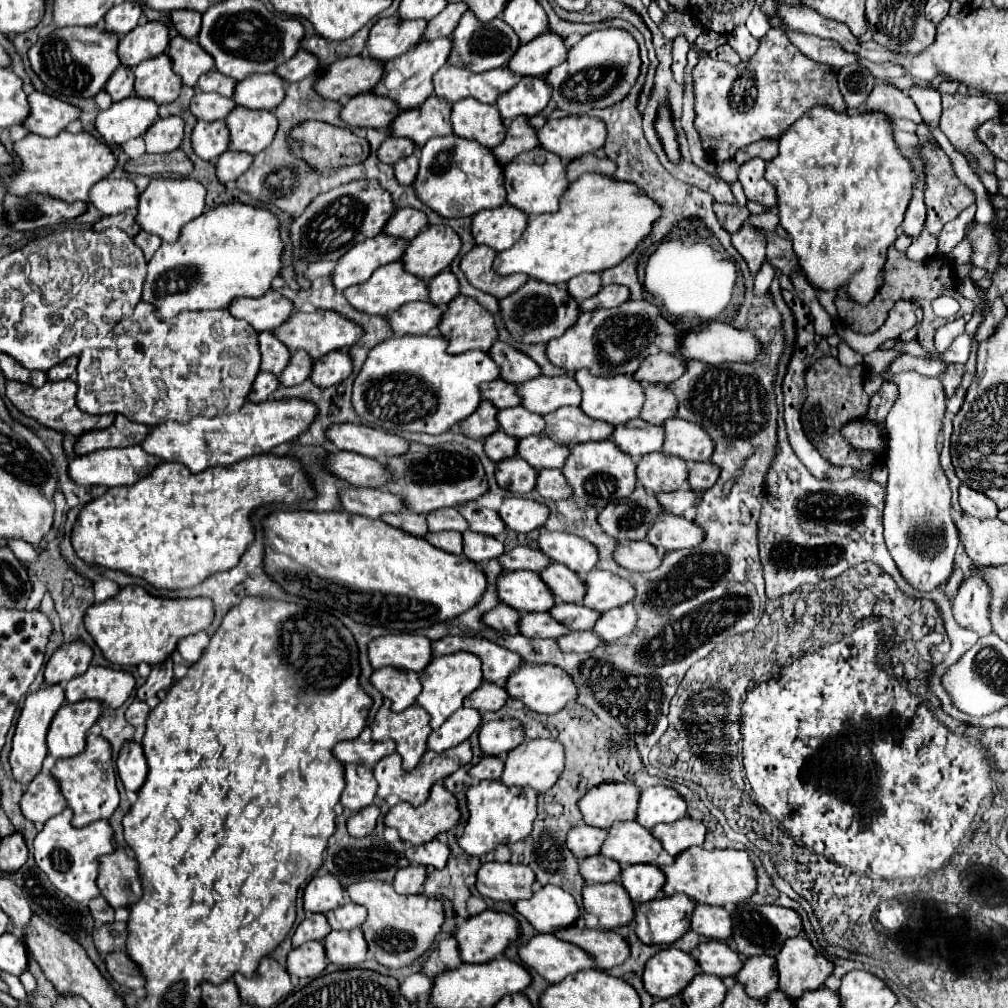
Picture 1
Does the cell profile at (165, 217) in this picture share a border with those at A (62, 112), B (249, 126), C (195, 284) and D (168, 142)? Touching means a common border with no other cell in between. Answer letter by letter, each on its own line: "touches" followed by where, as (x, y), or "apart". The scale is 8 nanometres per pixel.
A: apart
B: apart
C: touches (184, 226)
D: apart

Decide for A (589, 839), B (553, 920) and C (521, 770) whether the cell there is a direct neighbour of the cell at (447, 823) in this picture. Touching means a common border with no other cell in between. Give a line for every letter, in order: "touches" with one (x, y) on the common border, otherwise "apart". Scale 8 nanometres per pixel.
A: apart
B: apart
C: apart

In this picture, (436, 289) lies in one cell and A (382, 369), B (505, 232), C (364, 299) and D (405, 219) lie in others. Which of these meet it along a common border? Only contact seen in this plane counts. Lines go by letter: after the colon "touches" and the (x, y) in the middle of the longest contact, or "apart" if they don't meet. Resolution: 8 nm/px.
A: apart
B: apart
C: touches (427, 291)
D: apart

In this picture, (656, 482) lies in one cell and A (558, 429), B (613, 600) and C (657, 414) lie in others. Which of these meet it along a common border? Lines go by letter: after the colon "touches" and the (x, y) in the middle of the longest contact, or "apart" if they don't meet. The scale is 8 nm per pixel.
A: apart
B: apart
C: apart

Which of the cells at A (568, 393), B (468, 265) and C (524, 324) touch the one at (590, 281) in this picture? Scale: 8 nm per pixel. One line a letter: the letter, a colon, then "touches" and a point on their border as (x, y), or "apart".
A: apart
B: apart
C: touches (572, 296)

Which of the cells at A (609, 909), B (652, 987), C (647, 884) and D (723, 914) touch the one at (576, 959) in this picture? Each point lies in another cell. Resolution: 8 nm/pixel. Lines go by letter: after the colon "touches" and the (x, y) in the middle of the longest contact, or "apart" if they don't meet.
A: apart
B: apart
C: apart
D: apart

